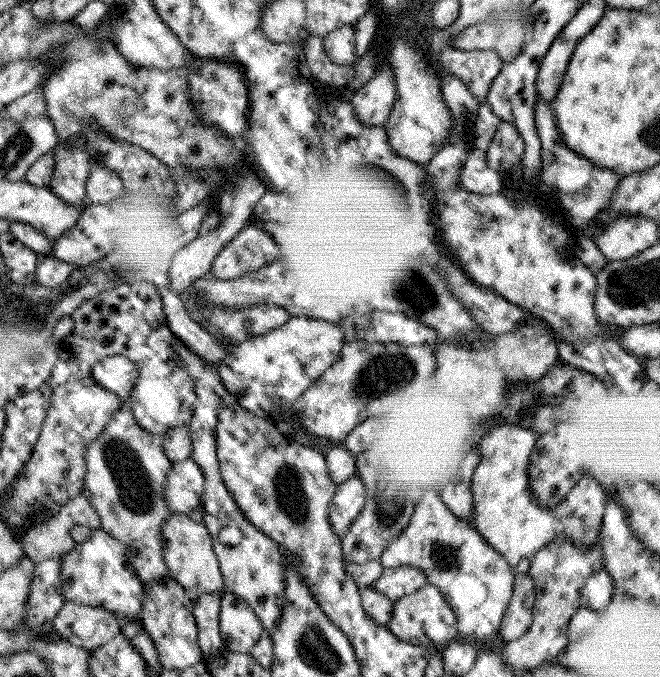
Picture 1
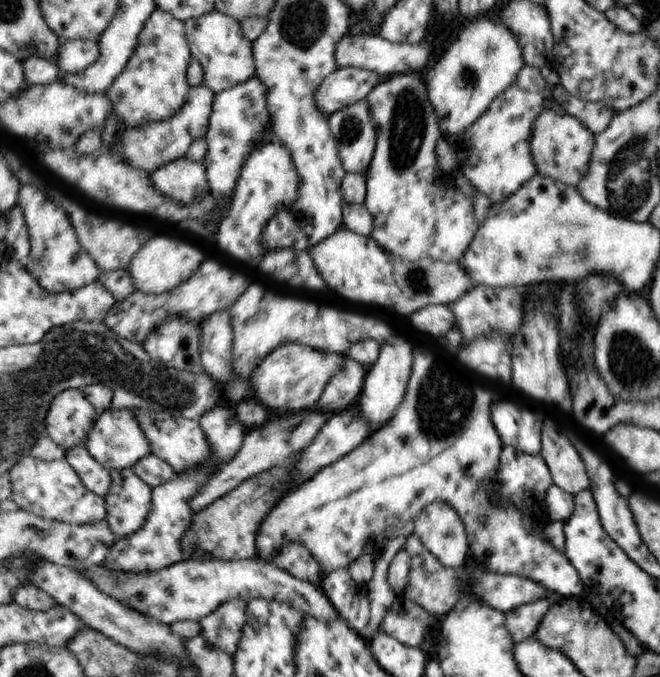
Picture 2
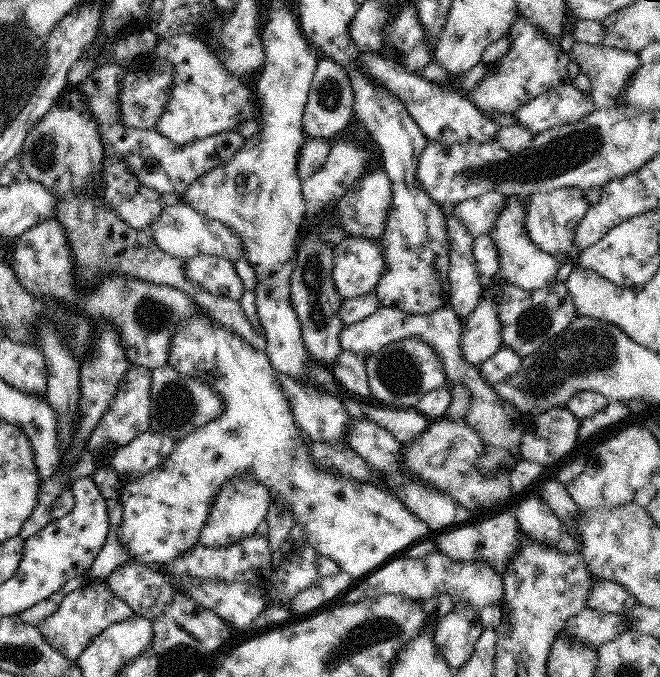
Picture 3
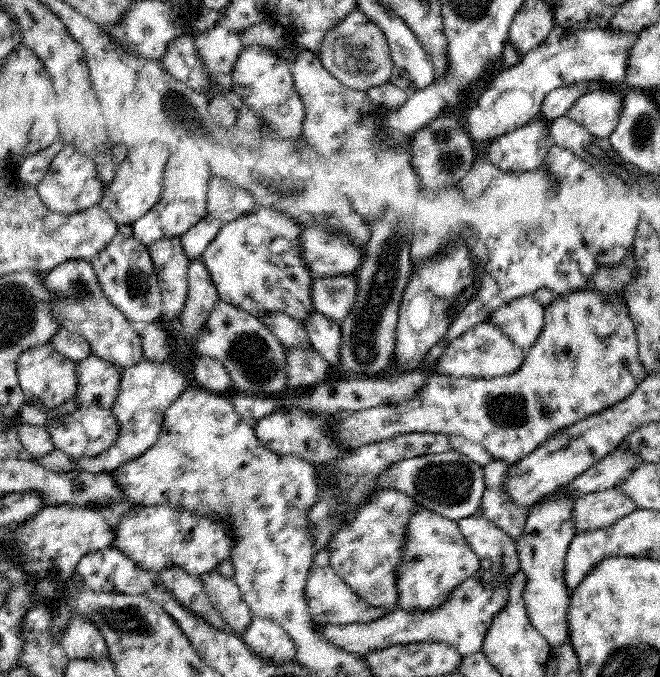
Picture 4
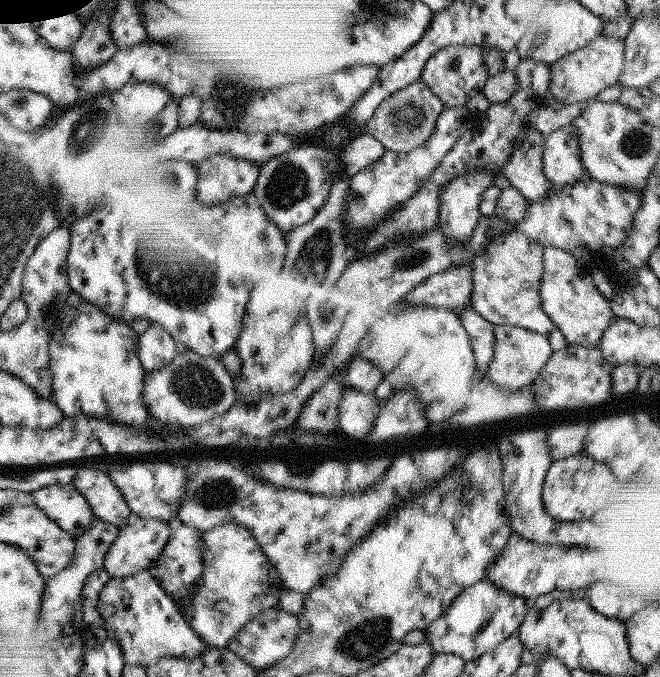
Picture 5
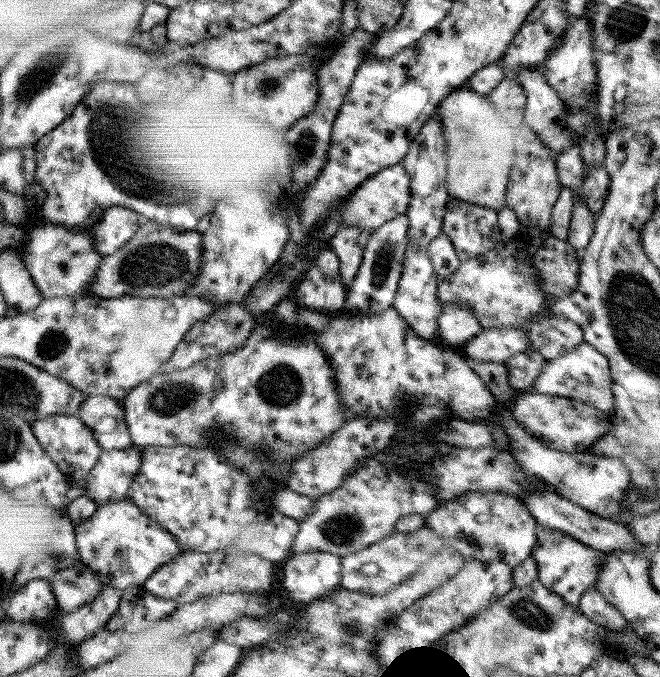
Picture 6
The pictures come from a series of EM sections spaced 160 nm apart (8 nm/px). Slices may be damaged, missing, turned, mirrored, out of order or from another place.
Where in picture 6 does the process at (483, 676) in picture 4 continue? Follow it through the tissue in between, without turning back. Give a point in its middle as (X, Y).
(137, 611)

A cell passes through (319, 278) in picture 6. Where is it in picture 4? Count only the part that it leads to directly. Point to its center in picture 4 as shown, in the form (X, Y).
(322, 331)

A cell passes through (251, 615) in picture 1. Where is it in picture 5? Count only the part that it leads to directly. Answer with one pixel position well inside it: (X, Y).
(455, 75)

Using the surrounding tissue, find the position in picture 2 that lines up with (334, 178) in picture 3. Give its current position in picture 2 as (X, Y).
(340, 211)

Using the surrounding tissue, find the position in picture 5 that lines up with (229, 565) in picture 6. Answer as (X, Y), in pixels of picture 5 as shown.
(230, 663)

